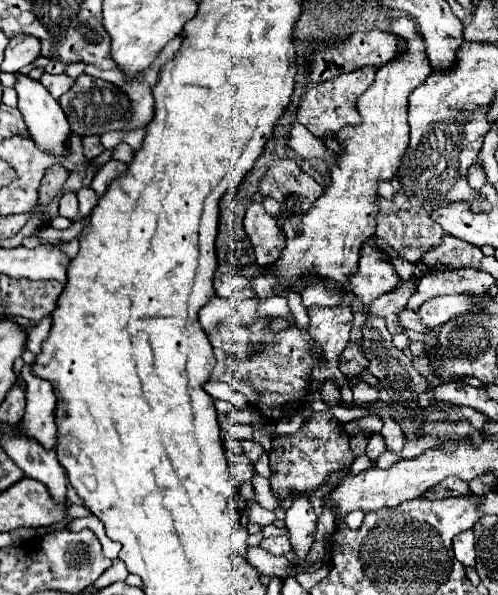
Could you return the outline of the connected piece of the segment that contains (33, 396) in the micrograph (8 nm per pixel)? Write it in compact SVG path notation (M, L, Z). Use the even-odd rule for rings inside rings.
M23 368L21 376L27 382L27 408L19 424L19 430L39 440L45 448L53 448L57 444L57 398L53 386L47 380L35 376L31 368Z

